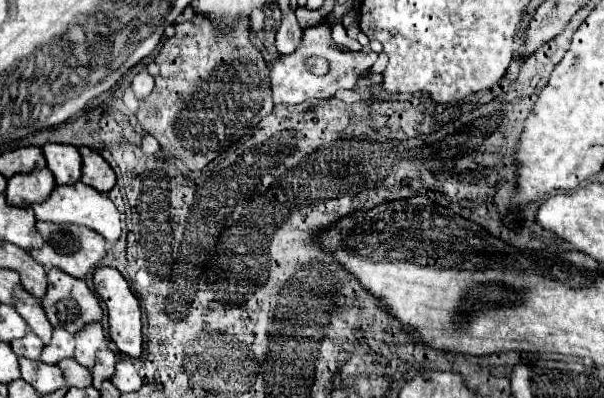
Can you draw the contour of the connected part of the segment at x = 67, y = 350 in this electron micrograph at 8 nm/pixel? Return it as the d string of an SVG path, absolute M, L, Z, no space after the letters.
M63 328L53 330L53 338L49 344L45 344L41 352L41 362L45 364L57 364L63 358L71 358L75 352L75 338L69 332L63 332Z

